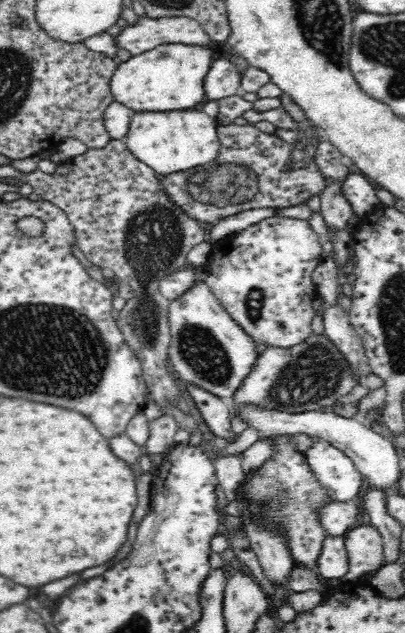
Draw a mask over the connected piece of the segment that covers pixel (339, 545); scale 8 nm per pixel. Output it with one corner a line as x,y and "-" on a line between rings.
345,535
328,537
322,544
318,560
318,572
323,580
342,578
349,571
349,560
345,547

